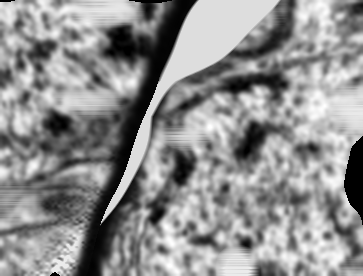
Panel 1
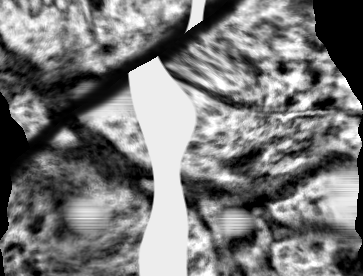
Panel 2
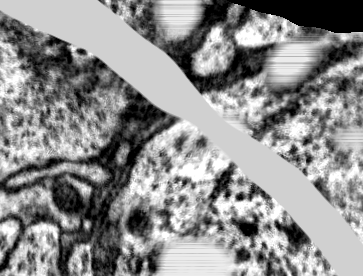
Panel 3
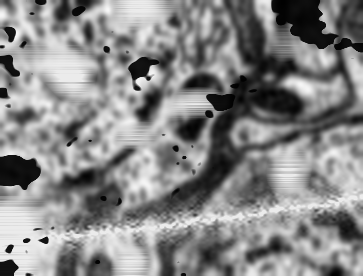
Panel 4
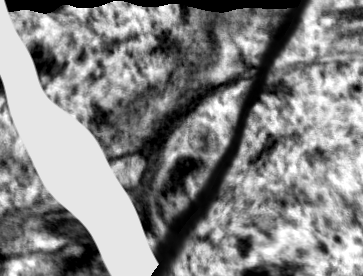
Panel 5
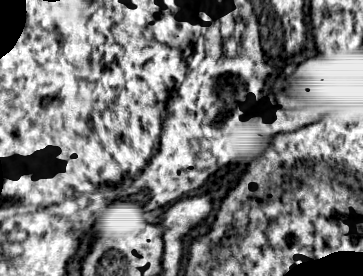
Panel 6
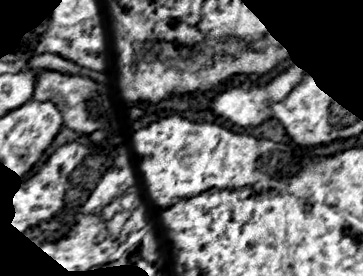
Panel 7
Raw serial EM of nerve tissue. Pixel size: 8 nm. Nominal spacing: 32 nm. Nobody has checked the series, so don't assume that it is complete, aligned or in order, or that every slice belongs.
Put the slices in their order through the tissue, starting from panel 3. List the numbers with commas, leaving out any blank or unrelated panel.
3, 2, 7, 6, 4, 5, 1

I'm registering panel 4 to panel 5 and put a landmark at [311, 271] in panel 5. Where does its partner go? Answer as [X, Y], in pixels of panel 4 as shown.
[51, 9]

